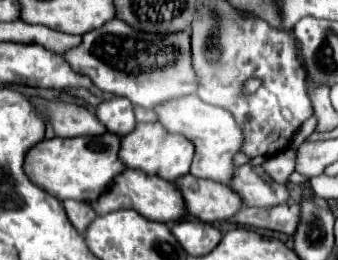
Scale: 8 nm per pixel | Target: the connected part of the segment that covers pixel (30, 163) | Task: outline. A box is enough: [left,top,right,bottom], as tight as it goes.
[26,133,122,203]

